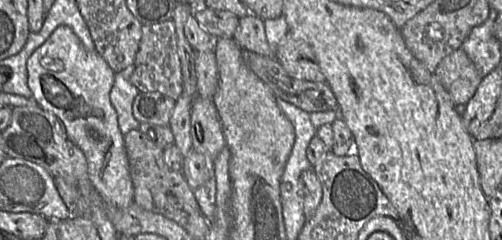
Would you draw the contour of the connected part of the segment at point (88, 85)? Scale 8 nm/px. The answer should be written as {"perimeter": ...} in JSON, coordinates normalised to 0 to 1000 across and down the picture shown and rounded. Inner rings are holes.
{"perimeter":[[[131,104],[116,108],[54,250],[54,342],[74,438],[108,475],[127,521],[139,588],[163,625],[173,667],[177,746],[205,833],[249,867],[265,842],[267,783],[247,604],[249,563],[237,538],[233,471],[217,404],[229,308],[201,229],[171,208],[145,125]]]}

